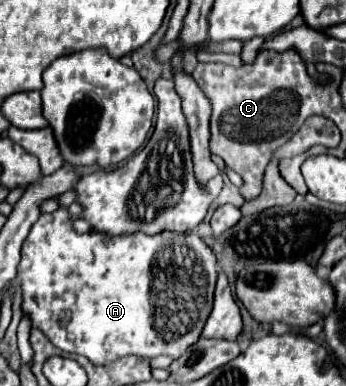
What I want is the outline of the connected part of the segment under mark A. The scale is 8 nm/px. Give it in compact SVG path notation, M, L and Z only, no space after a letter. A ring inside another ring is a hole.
M59 207L57 211L53 211L53 213L43 213L41 217L39 217L39 221L31 227L31 231L29 231L29 235L27 235L27 239L23 241L23 251L21 251L21 263L19 263L19 269L17 269L17 275L19 275L19 279L21 279L21 293L23 293L23 303L21 303L21 309L23 309L23 315L27 315L29 319L31 319L31 327L35 327L35 329L41 329L45 335L47 335L47 339L51 339L51 343L55 345L55 347L59 347L61 351L67 351L67 353L75 353L75 355L85 355L91 363L95 363L95 365L107 365L107 363L113 363L115 359L121 359L121 357L127 357L127 355L137 355L137 357L147 357L147 359L151 359L151 357L157 357L157 355L171 355L173 359L177 359L177 357L181 357L183 355L183 351L187 349L187 347L191 347L191 343L195 343L197 339L199 339L199 335L201 335L201 329L203 329L203 325L205 325L205 321L207 321L207 317L209 317L209 313L211 313L211 309L213 309L213 291L215 291L215 281L217 281L217 273L219 273L219 269L217 269L217 261L215 261L215 255L213 255L213 251L203 243L203 239L199 237L199 235L195 235L195 233L159 233L159 235L117 235L117 237L109 237L109 235L103 235L103 233L99 233L99 231L89 231L89 233L85 233L85 235L79 235L75 229L73 229L73 219L71 219L71 215L69 215L69 209L67 207ZM173 241L189 241L189 251L179 251L177 249L177 245L173 243ZM153 263L155 263L155 295L151 295L151 283L153 283Z

